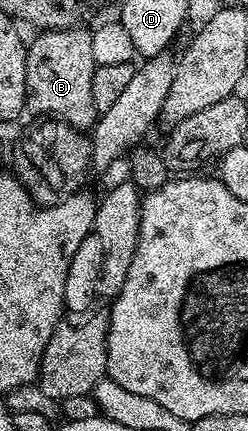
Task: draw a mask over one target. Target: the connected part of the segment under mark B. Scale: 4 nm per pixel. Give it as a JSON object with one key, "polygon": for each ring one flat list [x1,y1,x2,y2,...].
{"polygon":[[82,26,70,27,64,31,39,31,36,39,26,44,25,85,27,97,25,107,39,117,50,117,77,128,80,133,87,133,95,126,100,111,93,105,93,73,97,66,97,43,90,30,83,31]]}

